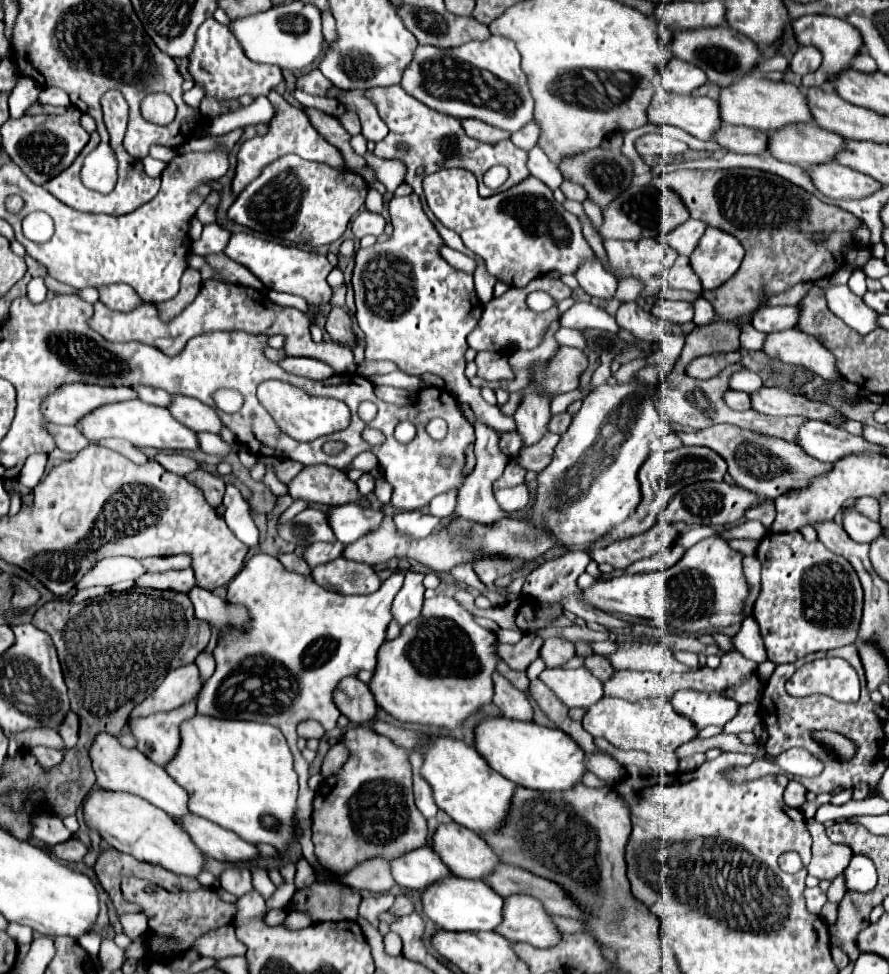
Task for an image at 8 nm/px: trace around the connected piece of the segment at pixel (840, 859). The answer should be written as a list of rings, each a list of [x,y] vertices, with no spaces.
[[[807,820],[807,828],[813,836],[813,860],[807,870],[819,880],[833,880],[849,864],[849,858],[853,858],[853,850],[849,850],[849,846],[833,844],[825,834],[825,826],[815,820]]]

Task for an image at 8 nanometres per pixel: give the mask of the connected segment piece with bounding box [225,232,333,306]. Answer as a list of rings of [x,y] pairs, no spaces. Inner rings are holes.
[[[251,232],[233,233],[225,254],[235,262],[247,266],[267,288],[277,292],[289,292],[305,298],[311,306],[321,306],[331,300],[333,290],[327,284],[327,274],[331,272],[331,262],[315,252],[305,252],[293,246],[283,246],[276,241],[267,241]]]

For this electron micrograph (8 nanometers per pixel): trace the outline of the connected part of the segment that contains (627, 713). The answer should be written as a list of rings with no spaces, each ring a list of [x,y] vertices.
[[[603,696],[597,704],[589,706],[583,716],[583,726],[589,734],[603,734],[613,746],[621,750],[643,750],[649,752],[655,764],[665,774],[675,774],[679,770],[679,758],[675,756],[675,748],[693,740],[697,736],[697,728],[681,714],[671,708],[671,702],[663,698],[649,698],[641,702],[627,702],[621,698]]]

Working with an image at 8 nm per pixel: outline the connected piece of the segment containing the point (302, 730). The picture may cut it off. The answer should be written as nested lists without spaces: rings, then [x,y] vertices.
[[[307,720],[307,722],[301,722],[301,724],[297,726],[297,734],[299,734],[301,738],[305,738],[305,740],[309,740],[309,738],[321,738],[321,732],[319,732],[317,728],[319,728],[317,722]]]

